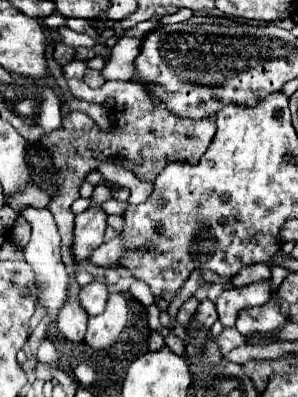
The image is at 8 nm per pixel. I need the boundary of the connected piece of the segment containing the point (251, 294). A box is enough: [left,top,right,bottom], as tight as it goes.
[215,281,271,327]

